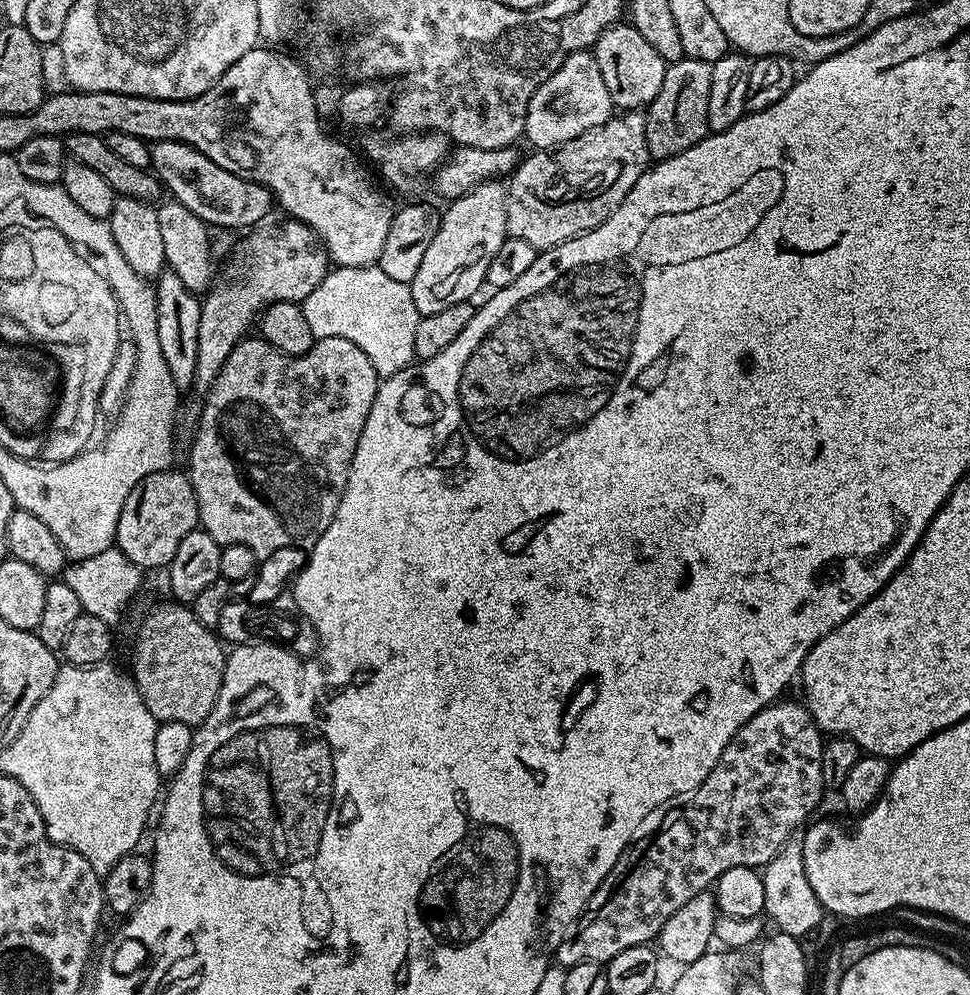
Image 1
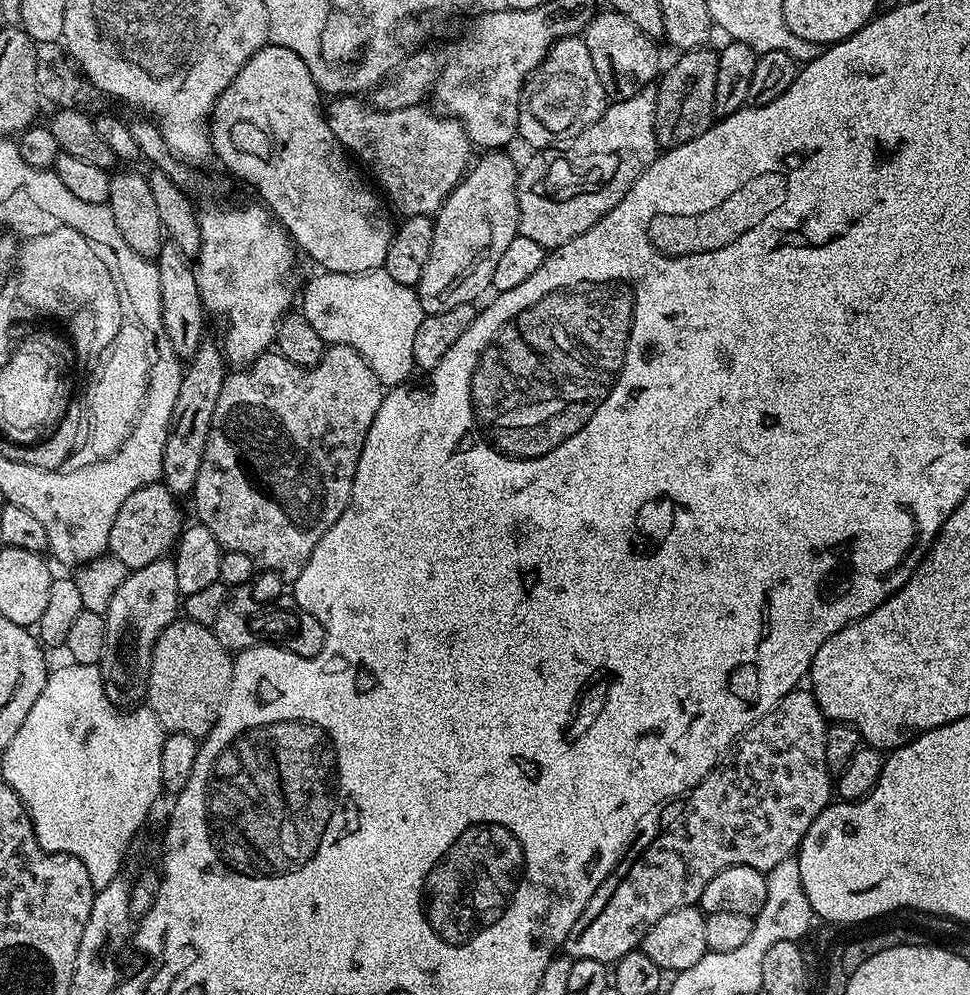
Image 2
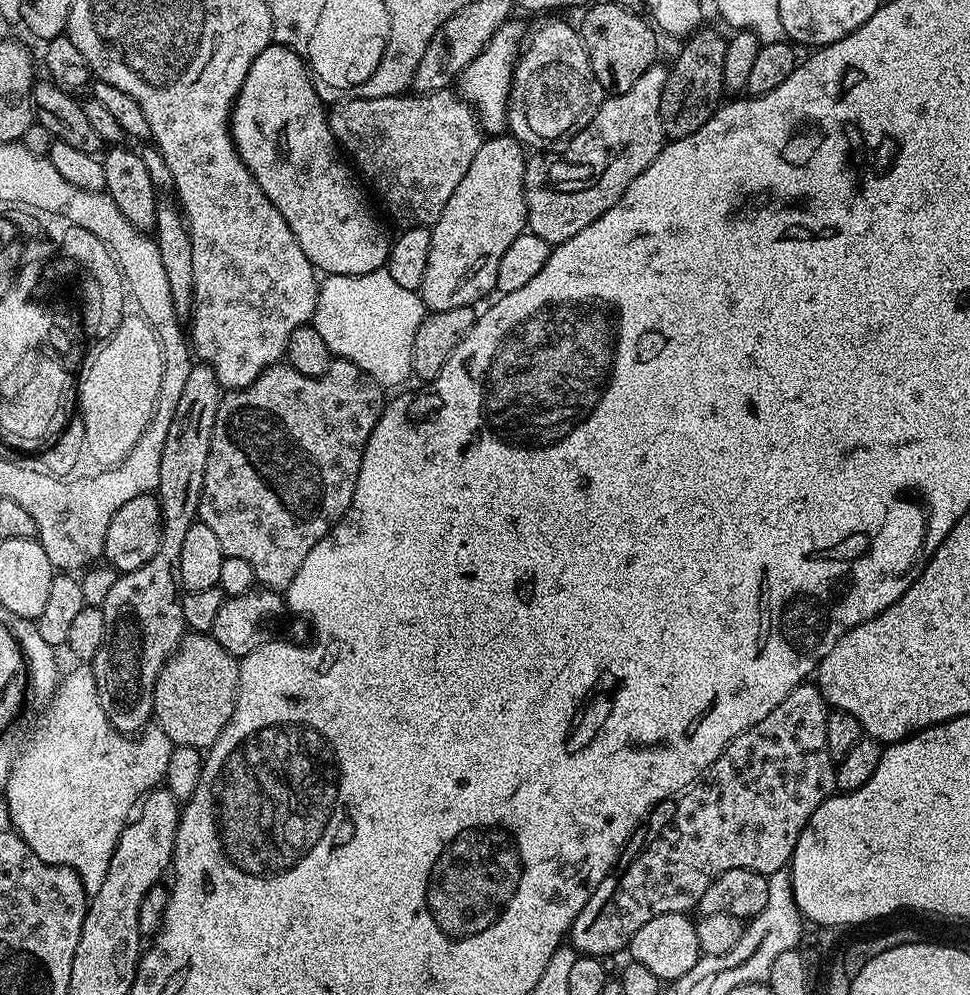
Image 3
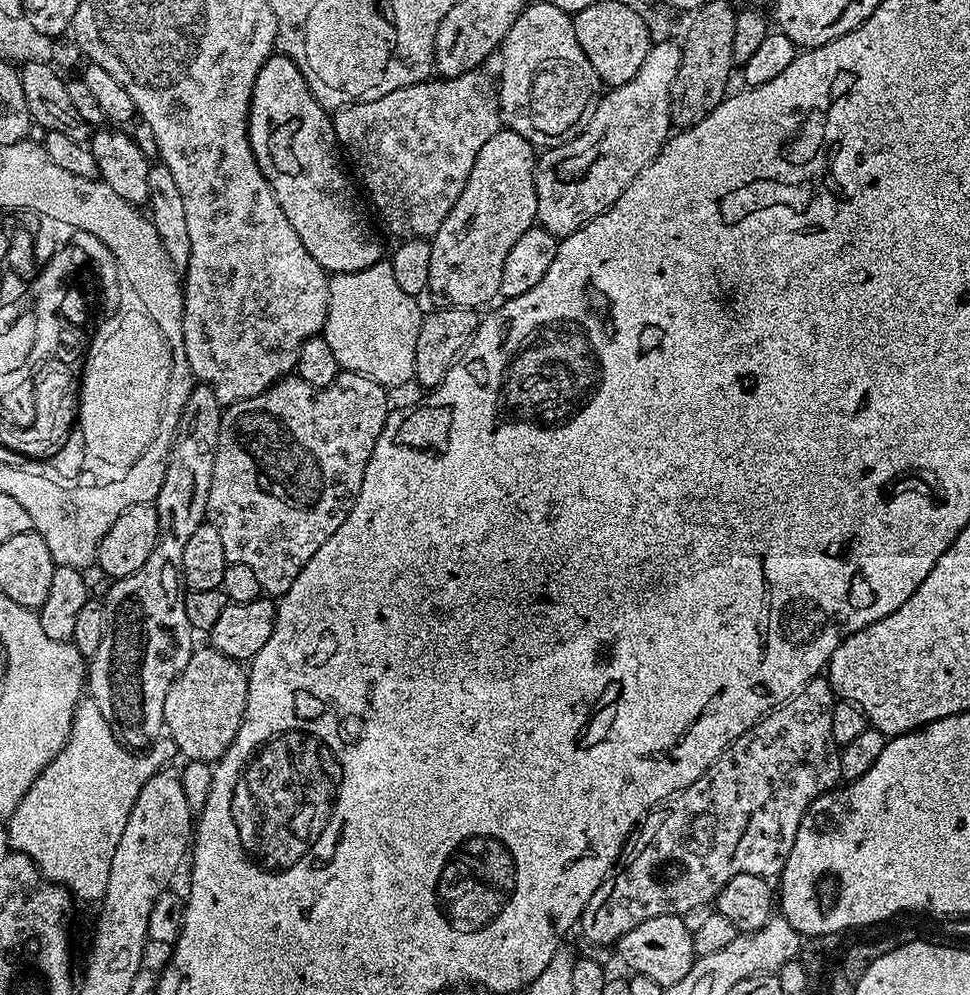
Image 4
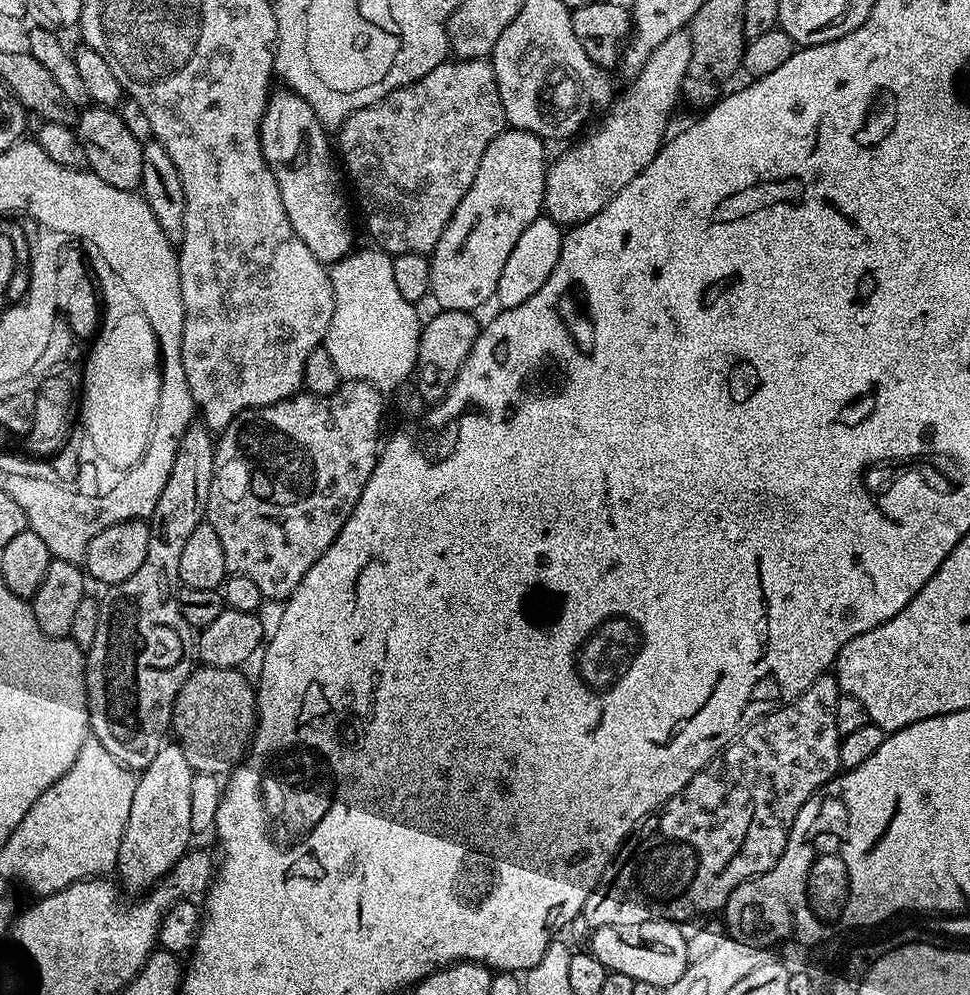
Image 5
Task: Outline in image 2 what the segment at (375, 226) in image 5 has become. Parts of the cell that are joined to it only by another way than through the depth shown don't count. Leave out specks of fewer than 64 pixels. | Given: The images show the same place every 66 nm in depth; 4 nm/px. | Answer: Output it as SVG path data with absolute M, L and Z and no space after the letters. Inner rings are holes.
M340 94L333 100L336 101L329 108L327 105L326 115L330 130L334 130L334 138L338 138L342 147L361 165L364 163L372 171L373 178L380 183L379 191L386 197L387 203L393 209L396 207L404 218L435 217L444 204L444 199L464 179L464 173L468 171L470 161L473 159L474 145L469 140L464 127L458 121L450 119L449 116L441 116L439 112L428 106L382 110L369 106L363 99L352 94Z

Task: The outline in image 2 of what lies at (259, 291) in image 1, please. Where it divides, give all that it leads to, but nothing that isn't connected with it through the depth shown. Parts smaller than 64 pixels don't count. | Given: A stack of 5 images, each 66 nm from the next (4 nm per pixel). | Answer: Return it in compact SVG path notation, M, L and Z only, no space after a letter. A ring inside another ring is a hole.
M205 342L201 344L200 349L192 355L191 360L187 361L182 386L178 389L178 399L174 401L174 414L170 418L170 426L166 434L166 450L162 450L162 482L177 498L187 497L196 484L198 470L204 461L206 438L210 434L210 426L214 418L214 406L218 406L218 394L222 394L224 377L228 375L229 371L229 365L225 361L219 343Z

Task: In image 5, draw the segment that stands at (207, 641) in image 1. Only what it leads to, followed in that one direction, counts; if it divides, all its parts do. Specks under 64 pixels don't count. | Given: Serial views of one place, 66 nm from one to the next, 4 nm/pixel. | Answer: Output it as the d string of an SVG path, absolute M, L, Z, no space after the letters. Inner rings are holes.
M193 667L172 707L175 743L180 745L193 773L223 777L244 759L256 731L256 689L240 668Z

